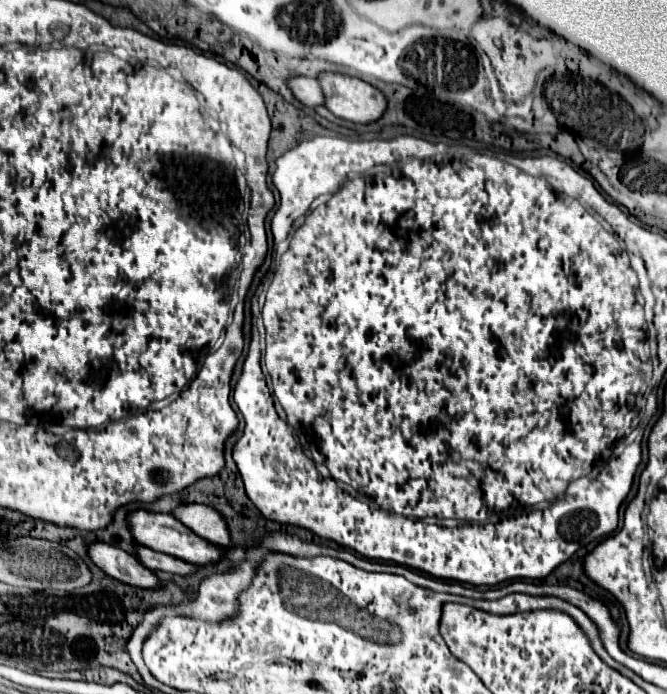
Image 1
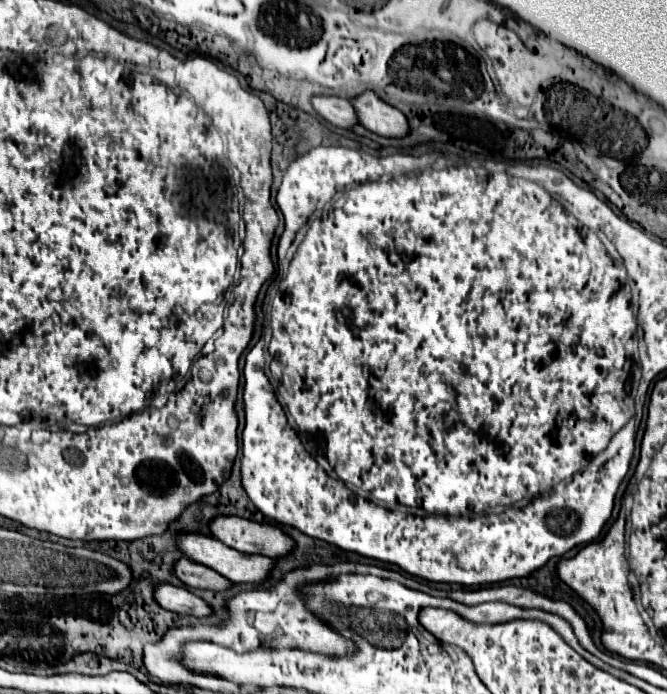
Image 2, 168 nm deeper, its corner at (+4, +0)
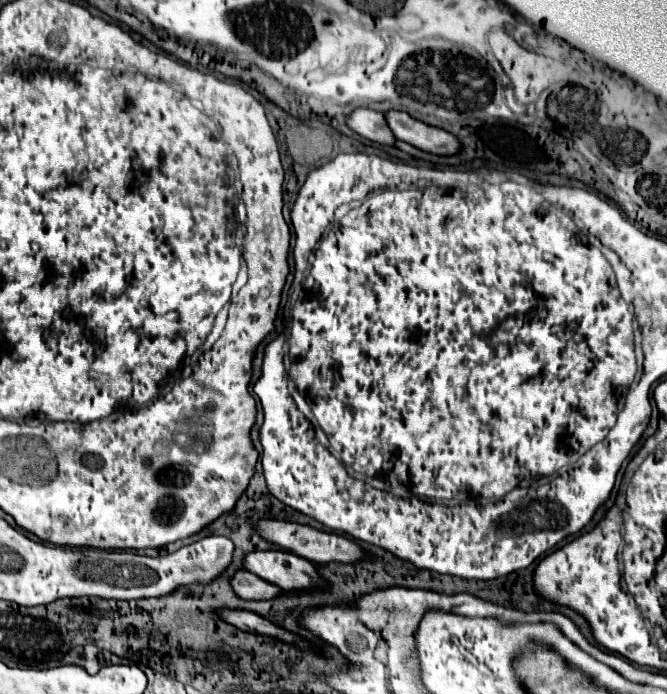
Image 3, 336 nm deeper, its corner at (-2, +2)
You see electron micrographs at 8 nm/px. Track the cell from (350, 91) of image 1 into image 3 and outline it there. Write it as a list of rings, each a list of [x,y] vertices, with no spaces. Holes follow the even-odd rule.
[[[388,111],[386,121],[388,121],[392,133],[396,135],[396,139],[406,141],[422,151],[436,153],[436,155],[456,155],[462,149],[458,137],[454,137],[452,133],[448,133],[444,129],[426,125],[426,123],[410,117],[408,113]]]

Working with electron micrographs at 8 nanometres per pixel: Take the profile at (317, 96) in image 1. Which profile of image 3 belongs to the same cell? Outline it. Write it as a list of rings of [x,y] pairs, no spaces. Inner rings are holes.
[[[356,109],[348,117],[348,127],[354,129],[358,135],[380,143],[380,145],[394,145],[396,137],[392,137],[392,129],[386,123],[386,117],[372,109]]]

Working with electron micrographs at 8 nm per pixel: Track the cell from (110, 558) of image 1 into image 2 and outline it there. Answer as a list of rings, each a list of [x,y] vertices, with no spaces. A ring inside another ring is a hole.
[[[156,583],[154,599],[166,611],[174,611],[180,615],[194,615],[194,617],[210,615],[210,607],[184,587],[174,587],[170,583]]]

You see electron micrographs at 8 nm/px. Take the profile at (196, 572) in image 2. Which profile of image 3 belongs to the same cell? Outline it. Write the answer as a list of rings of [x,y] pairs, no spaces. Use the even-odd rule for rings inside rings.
[[[238,571],[232,577],[232,587],[234,587],[236,595],[240,595],[242,599],[256,599],[256,601],[266,599],[266,601],[270,601],[270,599],[284,595],[284,589],[260,579],[258,575],[252,575],[250,571]]]

